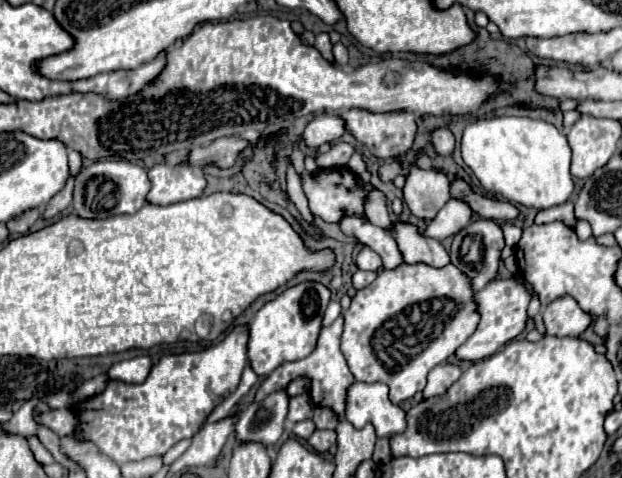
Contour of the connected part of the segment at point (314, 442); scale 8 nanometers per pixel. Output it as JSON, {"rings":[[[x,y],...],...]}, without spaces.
{"rings":[[[314,431],[312,437],[308,439],[308,443],[312,445],[312,449],[316,453],[324,453],[336,443],[336,433],[334,431]]]}

